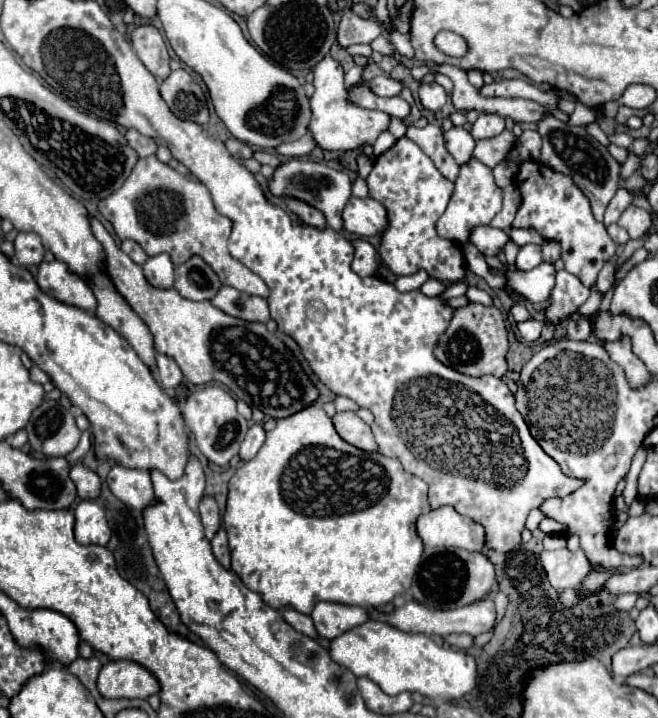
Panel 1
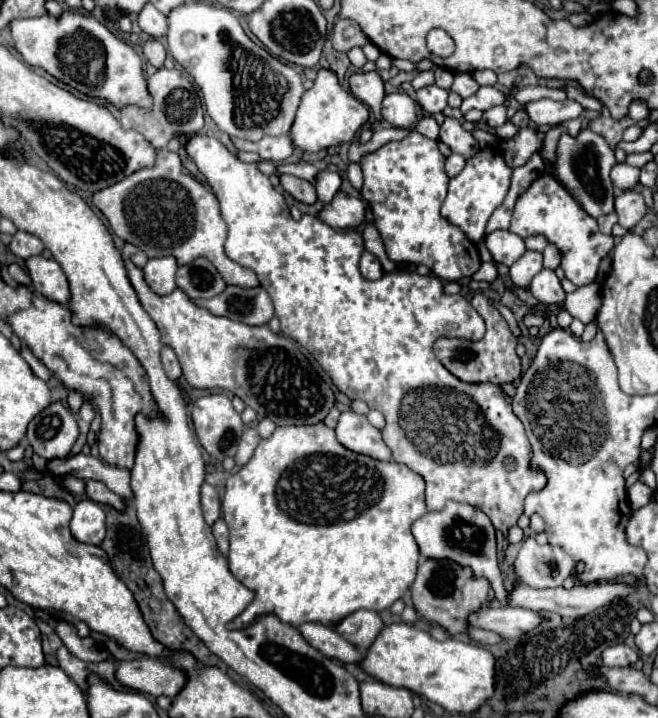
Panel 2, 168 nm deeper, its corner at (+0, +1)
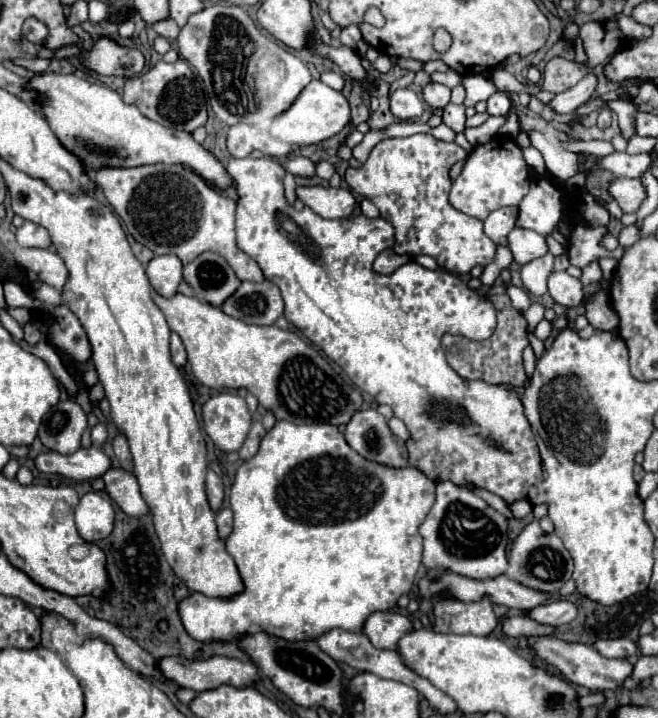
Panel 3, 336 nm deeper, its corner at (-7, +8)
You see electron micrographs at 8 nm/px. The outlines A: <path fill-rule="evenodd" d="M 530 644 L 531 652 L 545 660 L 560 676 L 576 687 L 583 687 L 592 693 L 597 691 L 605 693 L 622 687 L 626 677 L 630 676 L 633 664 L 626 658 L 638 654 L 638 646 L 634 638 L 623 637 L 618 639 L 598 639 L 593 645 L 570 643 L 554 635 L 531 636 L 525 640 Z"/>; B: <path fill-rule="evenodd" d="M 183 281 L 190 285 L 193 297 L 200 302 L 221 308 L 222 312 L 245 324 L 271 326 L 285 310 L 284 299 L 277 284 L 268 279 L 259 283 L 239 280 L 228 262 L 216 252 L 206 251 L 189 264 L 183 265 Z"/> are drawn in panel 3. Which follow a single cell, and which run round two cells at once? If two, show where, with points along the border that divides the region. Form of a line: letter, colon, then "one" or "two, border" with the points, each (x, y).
A: two, border (592, 646), (606, 657), (625, 659)
B: two, border (241, 281), (231, 294), (221, 307)

